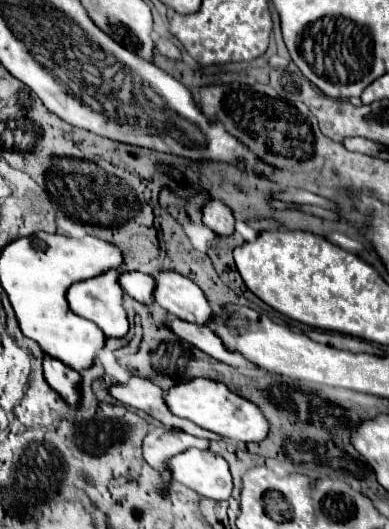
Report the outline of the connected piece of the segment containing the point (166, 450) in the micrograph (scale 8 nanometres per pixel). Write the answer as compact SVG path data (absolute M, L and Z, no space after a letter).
M154 427L146 437L144 437L144 459L148 465L152 465L164 481L170 481L170 475L166 471L166 459L172 455L178 455L190 447L196 449L208 449L210 441L208 439L198 439L192 437L180 429L172 427Z

